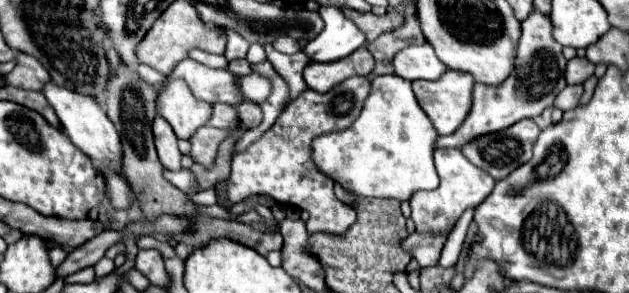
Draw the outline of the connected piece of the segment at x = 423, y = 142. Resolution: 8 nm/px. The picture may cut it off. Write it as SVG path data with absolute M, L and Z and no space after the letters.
M382 75L372 79L372 89L368 99L364 101L360 117L344 131L334 131L320 135L312 141L312 161L320 173L330 177L334 183L340 183L342 189L360 195L360 197L378 197L378 199L396 199L410 201L416 191L430 191L438 185L438 173L434 169L432 153L436 147L436 129L432 129L432 121L420 109L410 81L398 75Z

